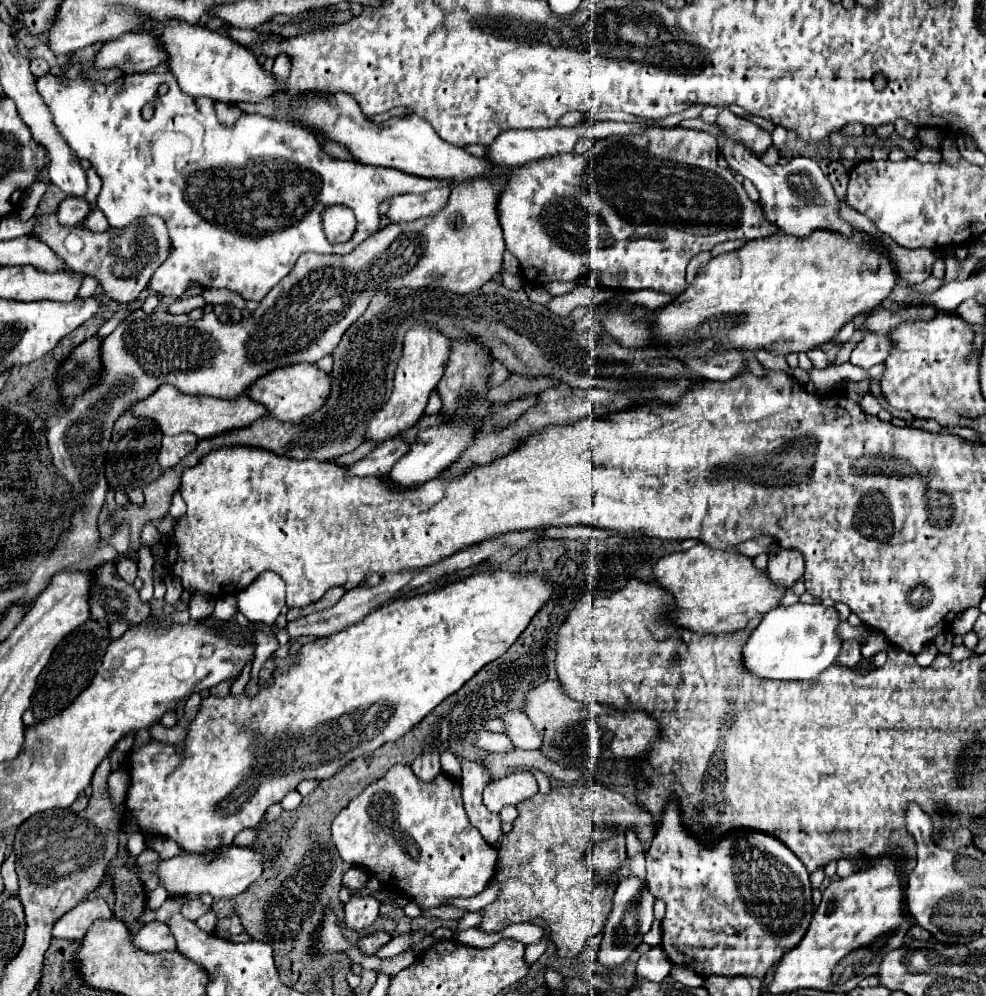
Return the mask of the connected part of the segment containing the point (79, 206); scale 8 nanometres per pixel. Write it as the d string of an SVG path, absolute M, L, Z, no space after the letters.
M66 197L58 211L56 211L56 217L58 217L58 223L60 225L66 225L66 227L74 227L74 225L80 225L84 221L84 217L90 213L90 205L86 203L86 199L76 199L76 197Z

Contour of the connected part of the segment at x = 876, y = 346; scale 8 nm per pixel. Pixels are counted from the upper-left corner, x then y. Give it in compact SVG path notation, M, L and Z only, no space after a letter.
M868 333L850 353L850 363L858 365L862 369L870 369L878 363L884 363L894 349L890 335L880 335L880 333Z

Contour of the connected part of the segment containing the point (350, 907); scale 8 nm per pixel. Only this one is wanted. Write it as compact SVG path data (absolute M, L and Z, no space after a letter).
M352 897L344 907L344 925L352 931L362 931L374 923L378 909L380 901L376 901L374 897Z

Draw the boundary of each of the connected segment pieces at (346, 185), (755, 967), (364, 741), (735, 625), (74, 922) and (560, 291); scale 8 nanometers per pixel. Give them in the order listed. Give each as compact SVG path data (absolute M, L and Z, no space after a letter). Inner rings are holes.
M80 71L72 81L48 73L36 79L36 89L48 105L62 139L78 159L88 159L102 177L98 209L106 215L108 223L120 229L144 215L160 215L166 221L172 235L172 249L150 279L150 289L160 295L180 297L190 283L198 283L202 287L236 291L242 299L262 301L288 275L302 253L348 253L376 233L380 201L388 201L400 193L426 193L438 187L452 187L450 179L422 179L396 169L364 167L356 161L332 159L322 151L322 143L312 131L258 113L244 113L232 129L224 127L216 119L214 101L186 95L172 73L122 75L110 85L92 81L86 71ZM160 83L170 85L166 95L158 95ZM148 103L154 105L152 119L142 117L142 109ZM334 203L348 205L358 217L356 233L342 245L330 245L320 223L320 211Z
M672 797L670 803L666 803L660 827L656 831L656 837L652 839L650 847L646 849L646 873L648 873L646 875L648 889L652 891L652 895L656 899L662 899L666 903L666 915L662 919L662 947L664 947L668 959L674 965L690 967L698 975L704 975L704 977L706 975L726 975L726 977L742 975L742 977L758 977L758 979L762 979L772 963L780 961L788 949L792 949L792 947L796 947L800 943L800 939L808 931L808 925L810 925L810 919L812 919L812 913L814 913L812 895L810 895L812 887L810 887L808 871L806 871L804 863L780 839L776 839L776 837L772 837L768 833L762 833L762 831L754 831L754 829L732 829L732 831L724 833L718 841L704 843L688 827L684 827L680 803L678 803L676 797Z
M482 571L476 575L470 575L466 579L454 581L444 585L442 589L430 591L426 595L416 595L416 597L400 597L396 601L390 601L374 611L370 611L362 621L334 633L328 637L320 637L312 643L306 643L300 647L300 653L296 657L284 657L284 659L276 659L276 669L274 669L274 677L272 683L262 687L258 685L258 693L254 697L248 697L246 693L234 695L228 693L226 697L218 697L218 695L206 695L202 697L202 703L198 707L196 717L190 721L188 725L188 735L184 739L184 755L180 757L180 761L176 765L170 765L168 759L158 759L158 761L150 761L146 765L146 757L144 757L144 745L134 747L130 751L128 763L130 763L130 785L128 785L128 795L126 795L126 811L132 819L132 823L138 825L138 829L142 833L148 835L162 835L162 837L170 837L174 839L182 851L204 851L204 847L216 847L216 845L230 845L234 841L234 837L248 827L256 827L264 815L264 811L272 805L272 803L280 803L284 799L286 793L294 791L298 787L298 783L302 779L330 779L334 777L334 773L344 767L346 763L350 763L352 759L372 753L376 751L380 745L388 743L388 741L396 741L402 735L406 735L420 719L424 719L424 715L428 715L428 711L432 711L440 701L444 701L448 695L456 693L472 675L476 675L486 663L498 659L516 639L518 635L524 631L524 627L530 623L532 615L536 615L536 611L550 599L552 595L552 587L548 587L548 583L544 583L542 579L538 579L536 575L518 575L518 573L508 573L508 571Z
M704 543L660 559L654 567L654 577L676 599L674 621L700 633L740 631L754 617L778 607L786 595L786 587L774 583L768 571L756 569L752 557L734 549L714 549Z
M90 897L84 903L68 911L52 929L54 937L60 939L82 939L96 919L112 917L108 903L102 897Z
M568 281L568 283L546 283L544 285L554 297L558 297L558 295L566 295L566 293L570 293L574 287L578 287L578 281Z

